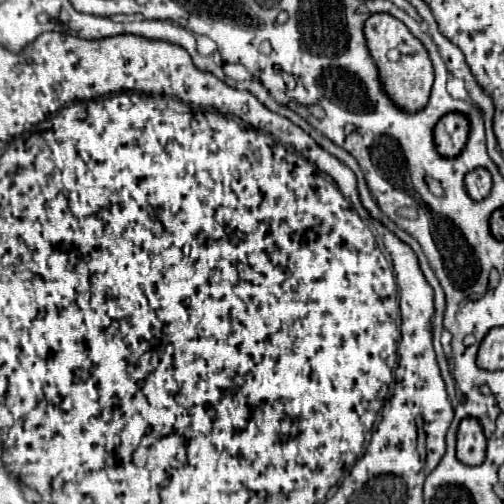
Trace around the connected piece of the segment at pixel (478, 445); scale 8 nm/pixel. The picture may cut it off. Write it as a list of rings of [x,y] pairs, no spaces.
[[[474,417],[462,419],[458,427],[456,457],[466,465],[480,465],[486,457],[486,437],[482,425]]]

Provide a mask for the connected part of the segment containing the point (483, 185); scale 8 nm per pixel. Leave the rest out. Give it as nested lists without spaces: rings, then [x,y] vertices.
[[[476,167],[466,175],[466,189],[472,199],[484,199],[492,189],[492,175],[484,167]]]

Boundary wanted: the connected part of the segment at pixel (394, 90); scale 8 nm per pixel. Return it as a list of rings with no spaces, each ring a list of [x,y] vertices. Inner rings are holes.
[[[386,13],[372,15],[366,21],[364,33],[366,33],[370,55],[376,61],[382,85],[390,93],[394,103],[398,107],[402,107],[404,111],[420,111],[428,103],[430,89],[432,89],[432,83],[434,83],[434,67],[430,63],[430,57],[428,57],[424,45],[422,45],[422,41],[416,39],[402,21],[394,19],[392,15],[386,15]],[[390,49],[398,49],[400,51],[400,59],[398,61],[390,61],[386,57],[386,53]]]

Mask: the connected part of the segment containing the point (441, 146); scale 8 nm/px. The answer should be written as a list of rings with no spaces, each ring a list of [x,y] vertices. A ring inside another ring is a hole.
[[[448,113],[444,115],[434,129],[434,141],[438,147],[438,153],[444,157],[458,155],[468,139],[470,123],[464,113]]]

